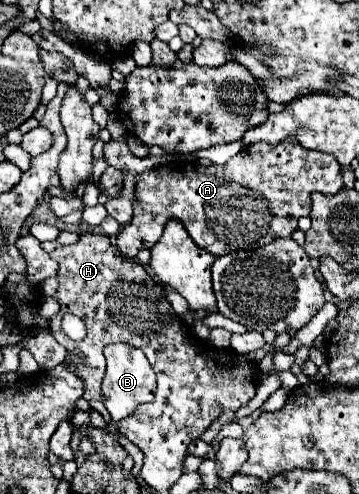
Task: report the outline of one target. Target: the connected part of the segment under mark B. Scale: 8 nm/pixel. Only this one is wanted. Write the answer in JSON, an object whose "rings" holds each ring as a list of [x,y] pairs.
{"rings":[[[108,344],[104,348],[104,356],[106,356],[106,376],[102,380],[102,400],[112,416],[108,430],[118,430],[116,428],[118,420],[132,414],[138,404],[154,400],[156,378],[154,378],[154,370],[152,370],[148,358],[138,348],[132,348],[128,344]]]}

